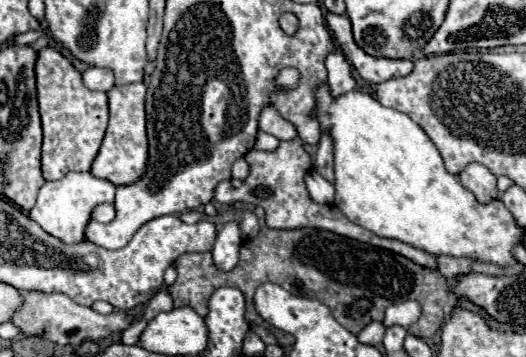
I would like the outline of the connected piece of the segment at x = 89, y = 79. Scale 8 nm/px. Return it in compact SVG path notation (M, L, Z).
M90 67L82 73L82 81L88 89L98 89L98 91L110 91L114 87L114 75L110 69L100 69L100 67Z

